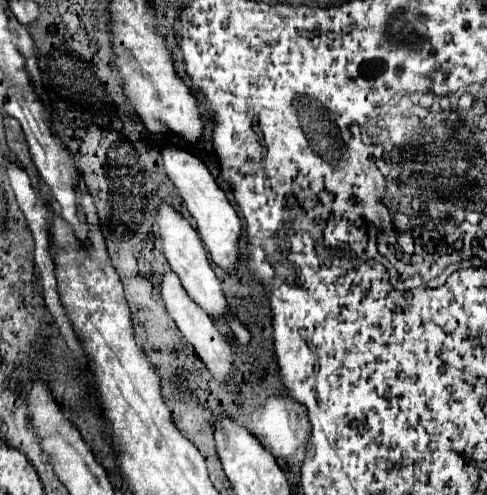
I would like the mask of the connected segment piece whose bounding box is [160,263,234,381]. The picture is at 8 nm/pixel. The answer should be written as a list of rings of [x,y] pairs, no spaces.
[[[168,263],[164,265],[164,275],[162,275],[162,283],[160,283],[160,293],[162,293],[162,301],[170,313],[170,317],[176,321],[178,329],[182,331],[182,335],[188,339],[188,343],[192,343],[192,347],[196,349],[196,355],[200,355],[200,359],[206,363],[206,367],[214,373],[214,377],[218,381],[224,381],[226,375],[230,371],[234,371],[232,367],[232,353],[228,343],[220,337],[218,329],[214,327],[212,319],[208,317],[206,311],[200,311],[200,307],[196,307],[196,303],[192,303],[192,299],[188,299],[188,293],[184,293],[184,285],[180,283],[180,277],[168,267]]]

